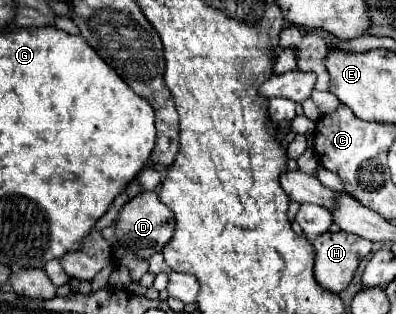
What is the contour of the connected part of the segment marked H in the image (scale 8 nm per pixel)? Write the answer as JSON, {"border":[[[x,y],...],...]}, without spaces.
{"border":[[[327,231],[315,237],[313,247],[317,283],[327,291],[339,293],[351,283],[359,261],[371,253],[373,243],[343,231]]]}

